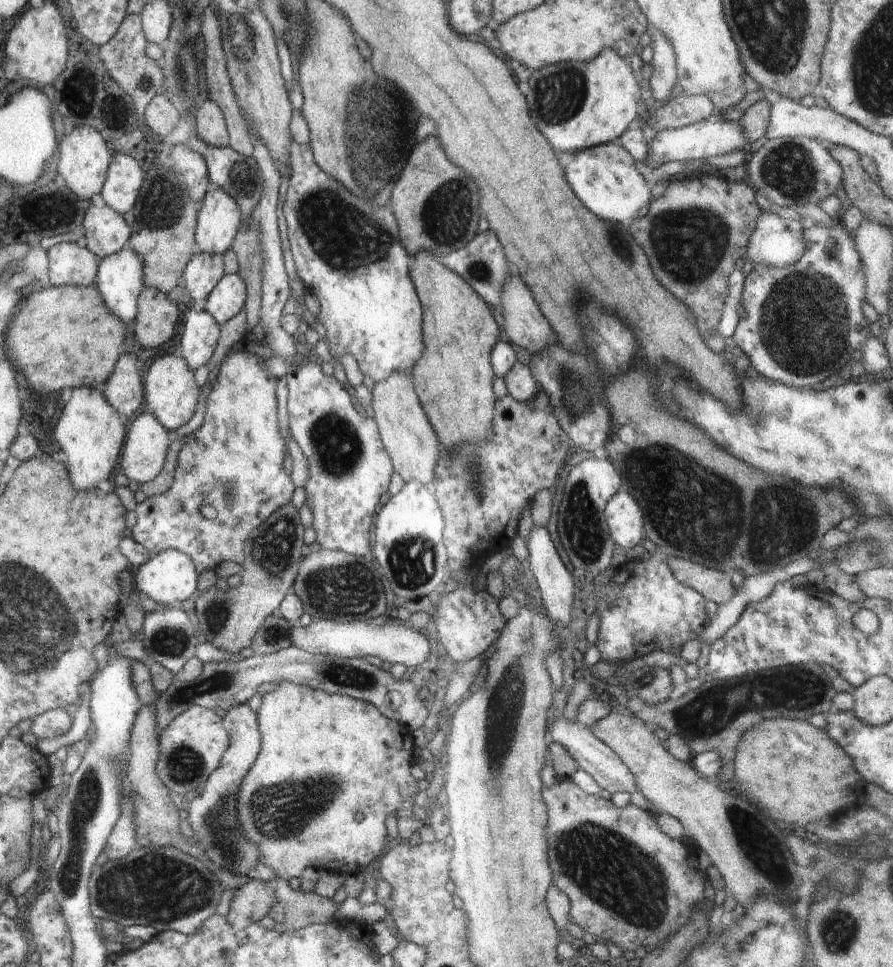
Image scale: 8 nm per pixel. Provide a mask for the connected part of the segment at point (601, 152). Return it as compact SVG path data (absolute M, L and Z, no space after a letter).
M616 141L560 154L558 160L576 196L598 218L628 226L634 217L646 210L651 197L648 182L636 169L634 158Z

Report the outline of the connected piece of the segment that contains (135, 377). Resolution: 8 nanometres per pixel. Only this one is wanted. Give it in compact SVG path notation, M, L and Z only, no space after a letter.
M123 353L113 374L102 386L107 401L127 418L142 406L145 397L140 372L134 366L136 362L134 354Z

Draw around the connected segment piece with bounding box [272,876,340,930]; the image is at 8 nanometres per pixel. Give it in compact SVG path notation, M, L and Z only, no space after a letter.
M278 876L272 882L272 888L276 903L282 903L287 908L285 924L292 930L330 923L340 906L316 892L296 892L288 886L287 881Z

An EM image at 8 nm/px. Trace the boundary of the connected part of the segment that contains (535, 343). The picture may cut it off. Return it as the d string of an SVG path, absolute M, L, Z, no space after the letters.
M512 278L502 293L502 314L504 314L503 337L510 338L516 346L526 348L534 354L554 344L550 324L542 316L526 284L520 286L518 278Z

